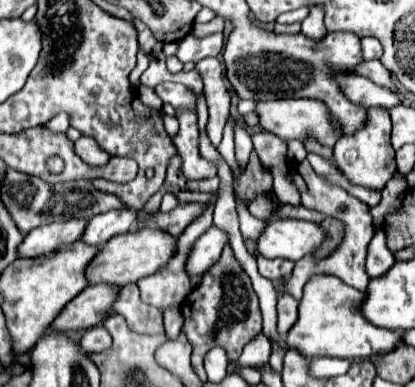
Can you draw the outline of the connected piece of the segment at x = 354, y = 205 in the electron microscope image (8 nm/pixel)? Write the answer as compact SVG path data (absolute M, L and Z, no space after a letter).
M306 160L302 164L296 164L294 166L292 178L294 178L294 184L300 188L302 206L312 208L312 210L318 210L318 212L322 212L326 216L340 218L340 222L344 222L344 230L346 232L344 232L344 242L340 242L340 246L332 254L328 254L328 258L322 258L320 262L316 262L316 258L308 256L308 258L302 258L300 262L296 262L292 276L288 276L286 282L278 282L276 284L278 294L290 294L296 300L300 300L302 298L304 284L314 274L334 274L342 282L350 284L352 288L356 288L360 292L366 290L366 282L368 282L368 274L364 270L364 264L366 264L366 248L368 248L368 244L370 244L370 240L374 236L374 226L372 226L372 218L370 218L368 206L364 202L360 202L358 198L354 198L352 194L348 194L342 186L330 186L324 178L320 178L320 174L316 174L312 170L312 166Z

